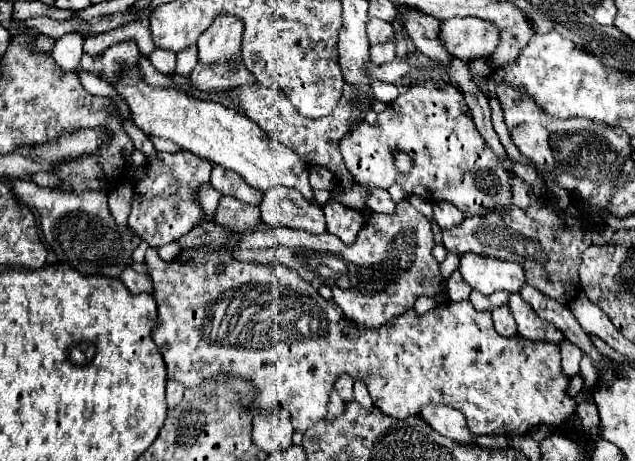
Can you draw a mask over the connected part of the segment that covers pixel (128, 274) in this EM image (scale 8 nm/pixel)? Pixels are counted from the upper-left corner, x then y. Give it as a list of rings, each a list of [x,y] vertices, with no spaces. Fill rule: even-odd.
[[[126,269],[120,275],[120,281],[128,287],[130,293],[152,293],[154,291],[150,277],[142,275],[142,273],[136,273],[134,269]]]

